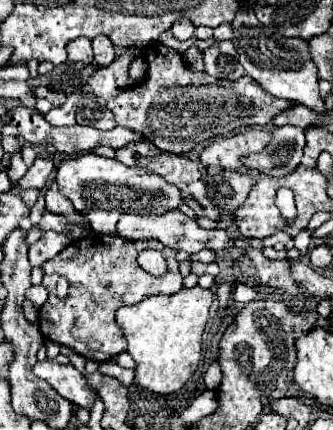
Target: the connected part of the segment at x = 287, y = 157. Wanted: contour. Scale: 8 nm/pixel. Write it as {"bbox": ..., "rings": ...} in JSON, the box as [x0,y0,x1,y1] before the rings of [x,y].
{"bbox":[240,125,304,175],"rings":[[[286,125],[286,127],[276,127],[272,131],[272,141],[270,145],[260,151],[260,153],[250,153],[244,155],[240,161],[266,175],[286,175],[294,171],[294,167],[300,163],[298,149],[304,147],[304,129]]]}

